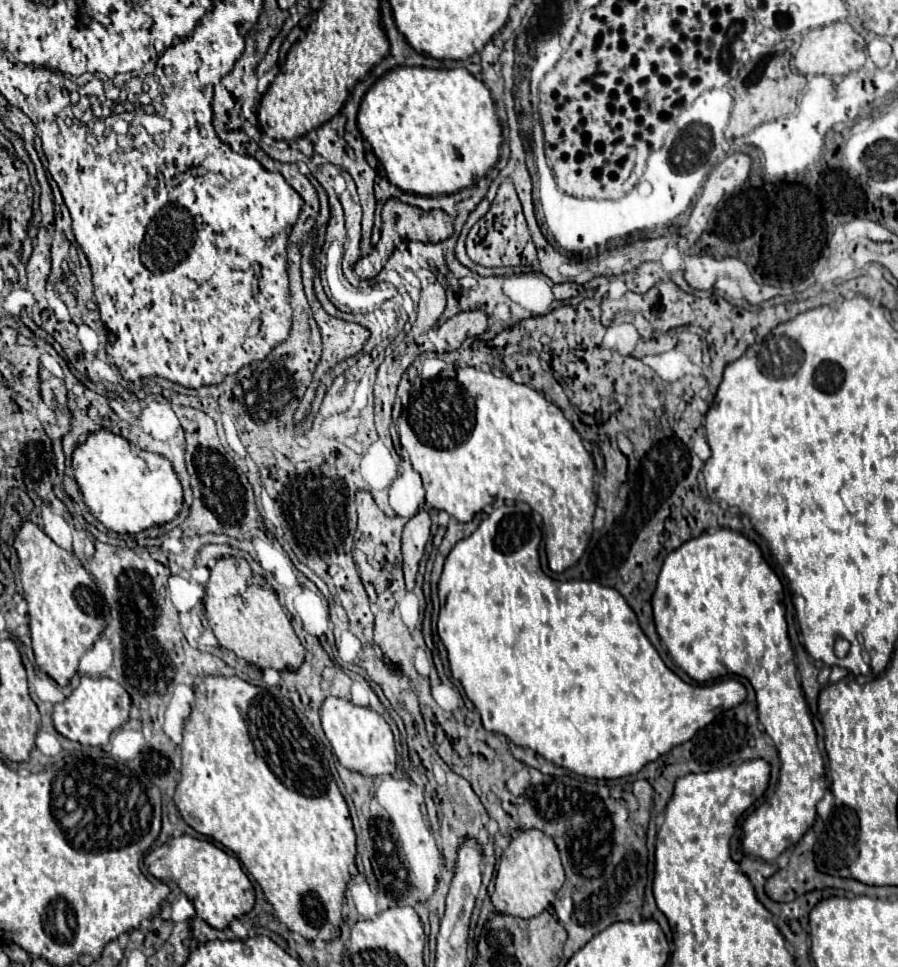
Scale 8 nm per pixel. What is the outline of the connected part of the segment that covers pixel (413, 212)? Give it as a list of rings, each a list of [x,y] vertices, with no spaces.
[[[389,198],[383,206],[383,230],[395,232],[403,242],[443,242],[453,234],[453,222],[443,210],[421,210],[397,198]]]

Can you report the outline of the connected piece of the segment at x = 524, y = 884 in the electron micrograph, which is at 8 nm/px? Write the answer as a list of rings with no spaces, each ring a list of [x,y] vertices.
[[[535,828],[523,830],[515,840],[511,840],[511,844],[505,848],[501,856],[491,902],[501,914],[511,914],[517,918],[533,918],[551,906],[563,882],[565,874],[555,842],[541,830]]]

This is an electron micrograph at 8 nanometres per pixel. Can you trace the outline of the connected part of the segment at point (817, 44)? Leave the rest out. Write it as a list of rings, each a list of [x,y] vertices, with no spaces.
[[[835,22],[825,28],[811,30],[795,52],[795,68],[801,74],[847,74],[859,70],[867,60],[867,42],[861,34],[853,30],[849,22]]]

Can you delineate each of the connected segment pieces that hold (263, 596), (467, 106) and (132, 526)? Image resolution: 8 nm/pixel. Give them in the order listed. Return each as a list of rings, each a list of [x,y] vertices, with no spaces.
[[[245,558],[217,560],[207,584],[205,616],[219,644],[255,668],[295,672],[305,658],[305,648],[285,616],[277,594],[255,582]]]
[[[399,66],[365,94],[357,126],[387,172],[387,180],[419,196],[455,194],[473,186],[497,164],[503,142],[489,88],[469,70]]]
[[[99,430],[73,452],[73,478],[91,514],[111,532],[137,534],[171,522],[183,508],[183,488],[167,458],[145,452],[125,438]]]

